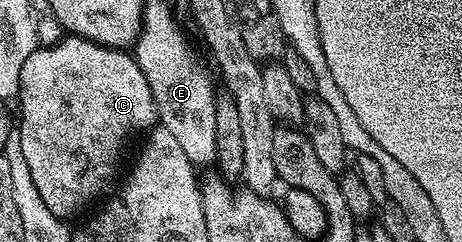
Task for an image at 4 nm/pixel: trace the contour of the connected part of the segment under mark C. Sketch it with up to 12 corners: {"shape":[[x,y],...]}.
{"shape":[[75,36],[22,67],[18,133],[61,220],[158,122],[135,57]]}

